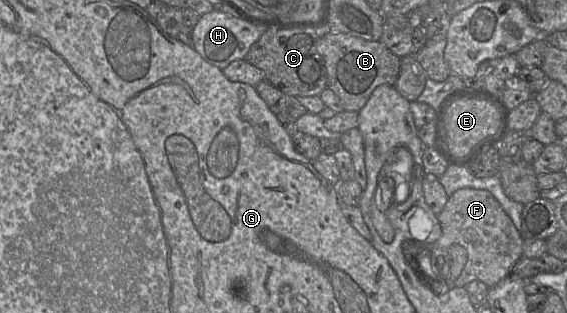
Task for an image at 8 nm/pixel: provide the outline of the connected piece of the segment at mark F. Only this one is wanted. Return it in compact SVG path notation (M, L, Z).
M461 188L455 191L449 197L443 210L438 214L438 220L441 225L442 235L438 240L430 243L428 249L423 249L421 256L417 258L417 261L422 262L425 267L422 270L432 279L441 275L440 272L434 271L439 269L432 269L434 263L449 262L448 275L438 281L438 283L442 283L438 294L447 293L455 287L466 287L473 280L479 280L489 288L493 287L512 274L512 268L523 257L524 239L522 234L517 230L498 200L488 190Z

